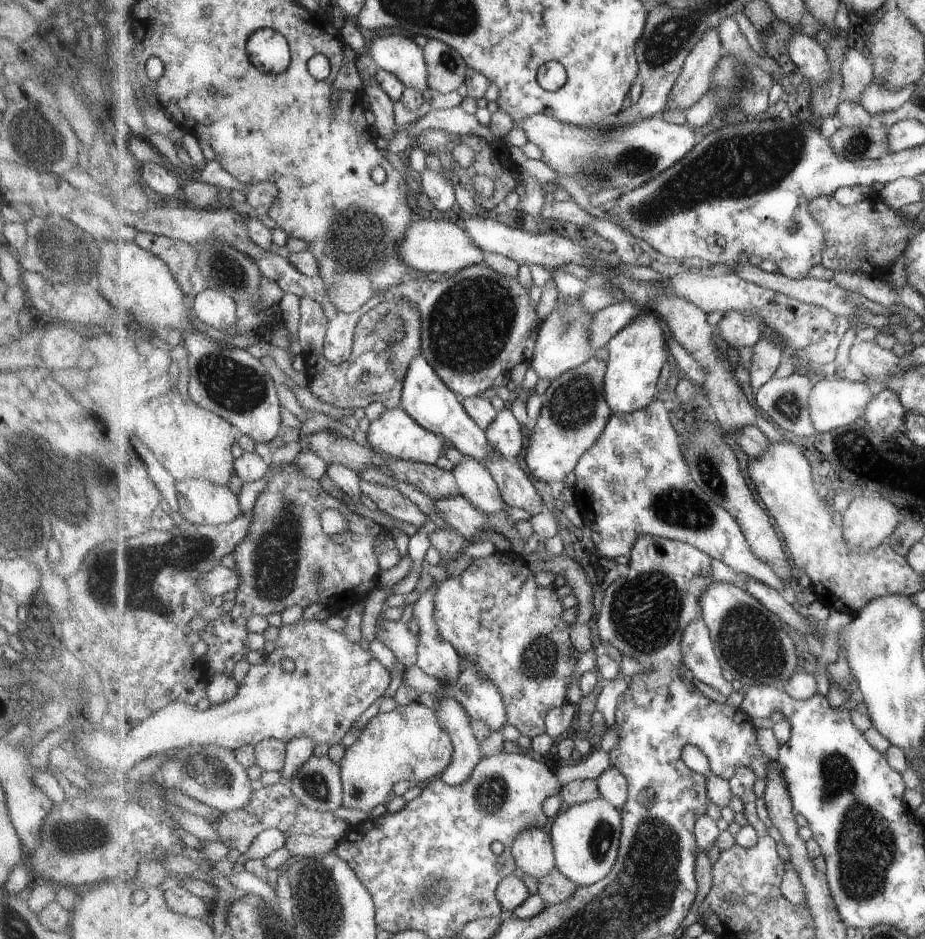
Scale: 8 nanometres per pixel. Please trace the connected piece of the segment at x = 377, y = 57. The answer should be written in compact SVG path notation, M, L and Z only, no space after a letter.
M383 34L372 40L370 49L370 56L380 69L399 77L407 87L421 93L430 90L424 48L415 42L415 38Z

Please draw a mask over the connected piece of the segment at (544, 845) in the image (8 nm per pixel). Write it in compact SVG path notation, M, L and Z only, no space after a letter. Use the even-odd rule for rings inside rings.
M525 828L516 837L512 847L516 866L538 880L556 868L552 837L543 828Z

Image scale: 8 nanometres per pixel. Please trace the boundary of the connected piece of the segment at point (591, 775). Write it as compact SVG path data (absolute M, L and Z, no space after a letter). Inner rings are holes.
M601 749L594 752L584 761L571 762L565 766L557 767L554 772L557 780L561 782L561 787L569 782L582 779L599 780L603 774L611 768L611 758Z

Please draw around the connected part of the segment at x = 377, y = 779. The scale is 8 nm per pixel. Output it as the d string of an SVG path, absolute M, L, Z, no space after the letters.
M413 702L409 705L398 705L389 713L379 712L362 730L359 739L347 747L345 758L339 763L341 766L342 782L344 786L344 806L356 812L370 813L379 804L385 806L393 797L393 788L399 781L415 782L418 786L427 784L432 779L444 774L455 758L455 748L448 732L439 724L437 714L431 708Z

